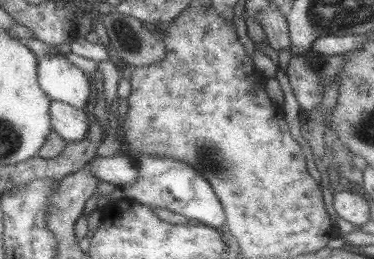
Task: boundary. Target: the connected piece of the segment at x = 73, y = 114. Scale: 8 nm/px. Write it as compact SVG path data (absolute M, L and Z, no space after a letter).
M52 100L48 115L51 120L51 128L62 140L68 143L82 141L87 136L88 117L83 110L72 108L66 102Z

